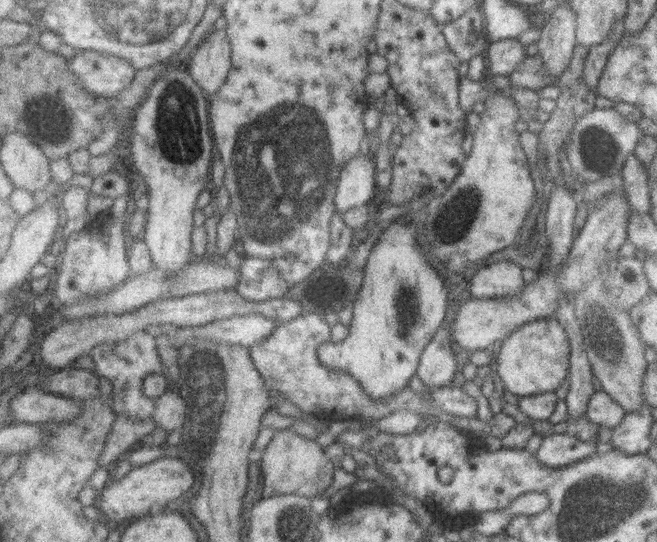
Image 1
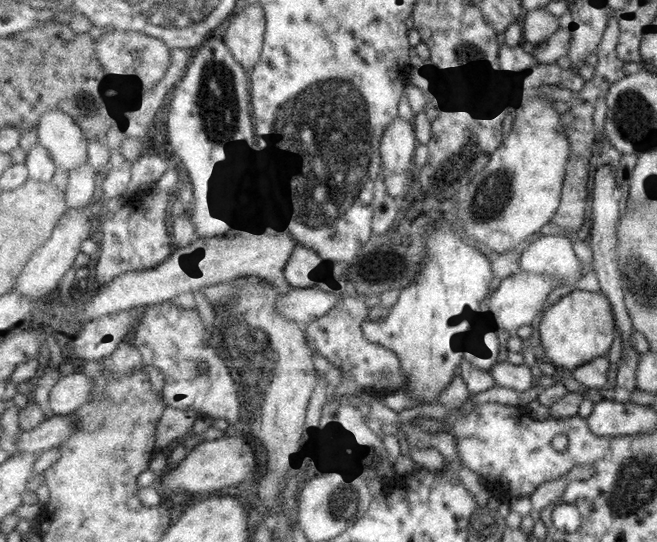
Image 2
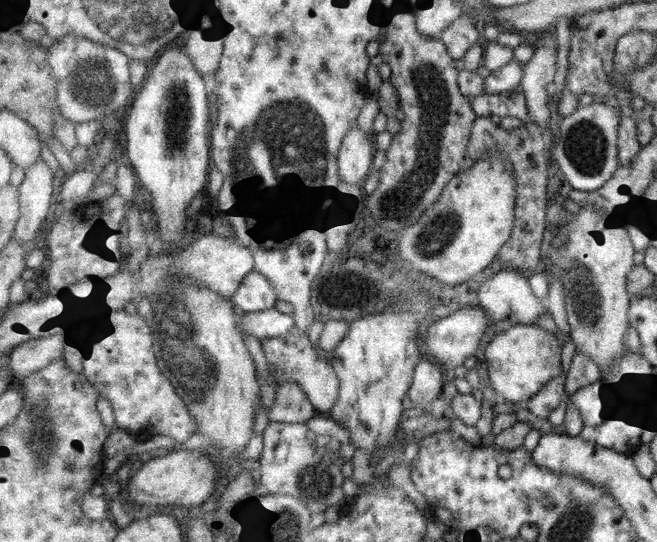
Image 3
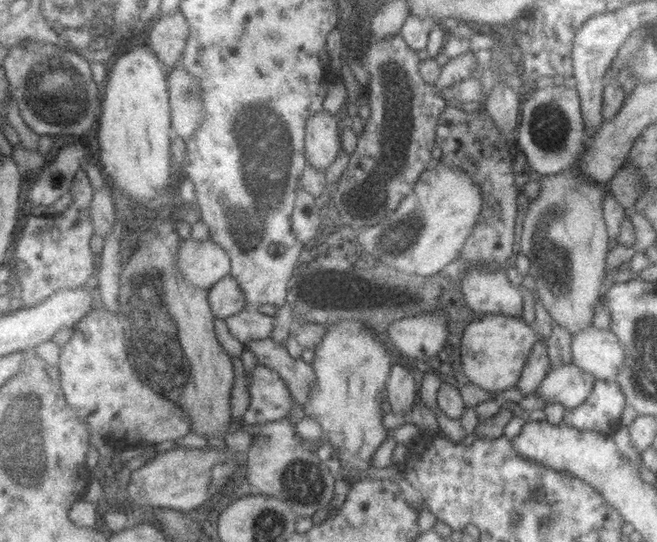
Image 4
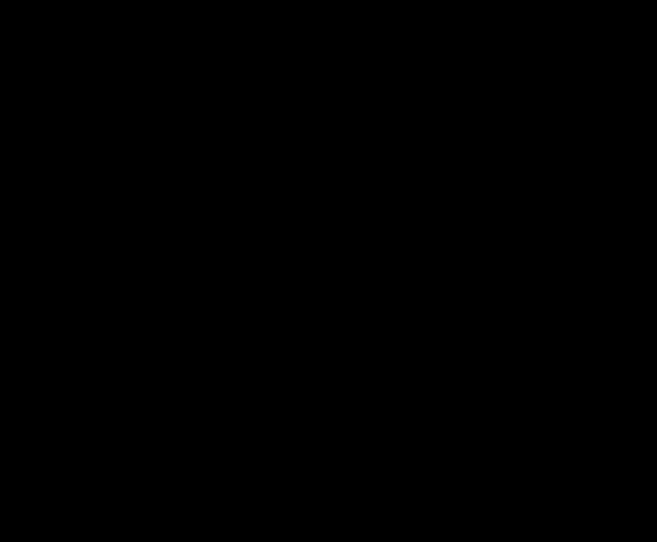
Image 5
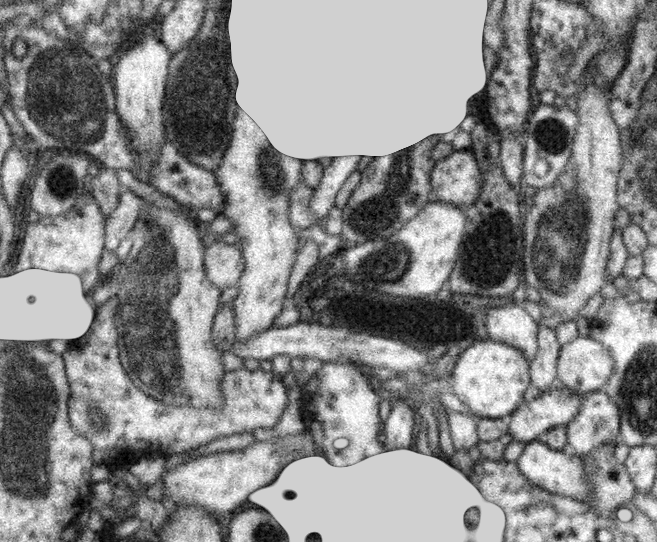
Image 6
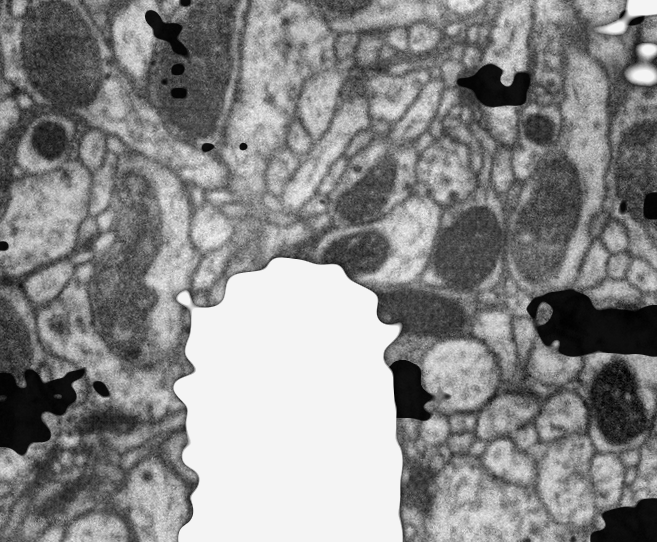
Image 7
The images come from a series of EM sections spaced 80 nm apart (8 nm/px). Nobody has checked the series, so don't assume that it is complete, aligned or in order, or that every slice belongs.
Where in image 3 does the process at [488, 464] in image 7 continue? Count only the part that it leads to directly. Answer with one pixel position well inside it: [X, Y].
[653, 519]

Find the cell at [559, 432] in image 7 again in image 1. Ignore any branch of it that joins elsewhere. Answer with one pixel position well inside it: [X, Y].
[632, 437]

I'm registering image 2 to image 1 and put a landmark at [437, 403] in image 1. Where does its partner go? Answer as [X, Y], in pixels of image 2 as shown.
[488, 375]

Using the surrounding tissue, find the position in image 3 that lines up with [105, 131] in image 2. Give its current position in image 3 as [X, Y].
[63, 144]

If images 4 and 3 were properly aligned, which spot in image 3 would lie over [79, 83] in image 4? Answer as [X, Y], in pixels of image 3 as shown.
[114, 73]

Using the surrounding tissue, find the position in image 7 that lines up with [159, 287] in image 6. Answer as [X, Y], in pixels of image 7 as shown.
[141, 256]

